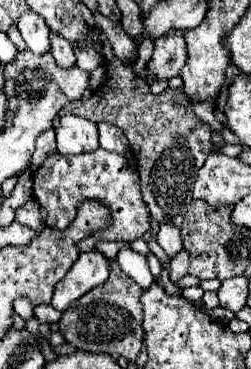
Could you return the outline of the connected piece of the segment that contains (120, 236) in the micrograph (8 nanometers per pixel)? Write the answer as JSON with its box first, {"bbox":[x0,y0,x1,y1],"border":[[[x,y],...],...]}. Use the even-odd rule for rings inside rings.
{"bbox":[32,148,150,252],"border":[[[98,148],[88,154],[78,154],[78,156],[62,156],[56,152],[52,158],[44,162],[42,168],[34,172],[32,190],[38,204],[48,212],[46,224],[58,230],[66,230],[72,224],[72,220],[76,218],[78,206],[84,200],[96,200],[112,208],[110,228],[106,226],[104,230],[98,230],[92,236],[84,238],[84,242],[78,244],[80,252],[92,250],[94,244],[100,240],[132,242],[136,238],[142,238],[144,232],[150,230],[150,220],[148,220],[150,212],[146,208],[146,202],[142,200],[138,174],[126,164],[124,156],[108,152],[104,148]]]}

